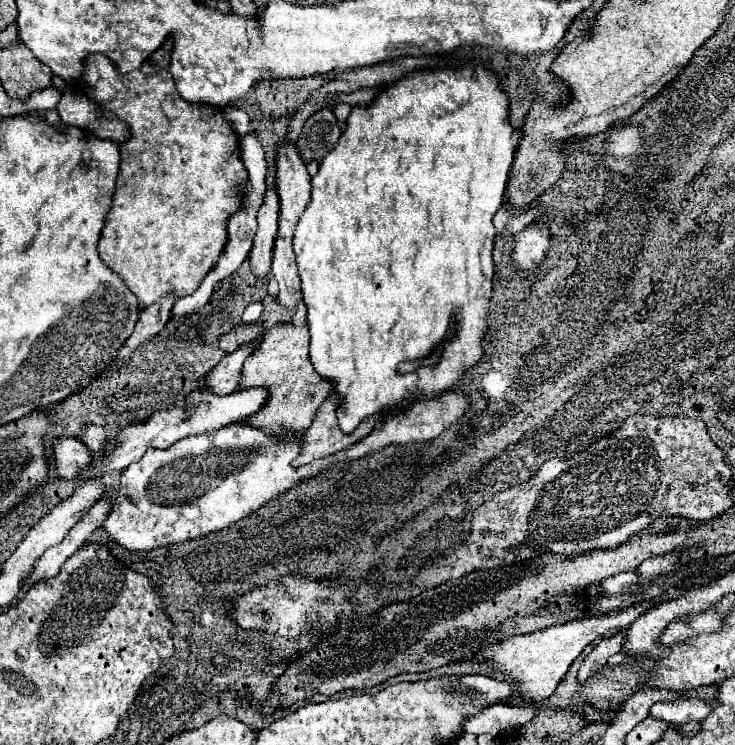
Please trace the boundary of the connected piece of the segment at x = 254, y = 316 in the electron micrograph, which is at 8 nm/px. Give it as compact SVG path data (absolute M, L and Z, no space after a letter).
M253 302L247 306L242 315L244 324L254 324L258 321L263 307L261 302Z

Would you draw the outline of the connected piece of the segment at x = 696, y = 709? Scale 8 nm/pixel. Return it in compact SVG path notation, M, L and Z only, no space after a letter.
M677 698L677 700L667 700L667 702L657 702L651 706L651 716L665 720L669 724L685 724L691 720L705 720L713 712L711 700L703 698Z

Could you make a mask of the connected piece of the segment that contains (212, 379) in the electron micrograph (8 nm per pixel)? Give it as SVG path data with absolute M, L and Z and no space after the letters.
M247 342L243 346L239 346L235 352L227 354L207 376L207 384L211 386L211 390L215 390L215 394L231 394L239 388L241 382L241 370L243 370L243 362L253 354L253 350L259 346L259 342Z

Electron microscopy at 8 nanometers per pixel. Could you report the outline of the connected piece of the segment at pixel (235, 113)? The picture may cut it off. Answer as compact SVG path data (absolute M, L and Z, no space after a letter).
M225 106L223 114L227 118L227 122L231 124L231 128L235 130L235 134L239 136L239 140L243 140L249 134L249 116L245 110L235 108L235 106Z

